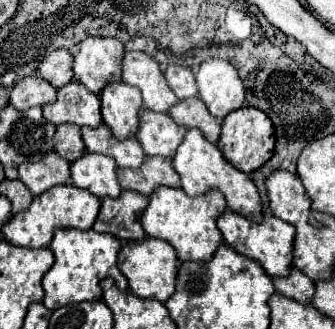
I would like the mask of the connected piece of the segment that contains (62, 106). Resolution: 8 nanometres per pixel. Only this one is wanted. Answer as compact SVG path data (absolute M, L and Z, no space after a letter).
M71 81L69 85L57 91L57 101L43 107L43 117L55 125L73 123L73 125L87 125L99 127L103 125L103 117L99 111L99 97L87 91L81 83Z

